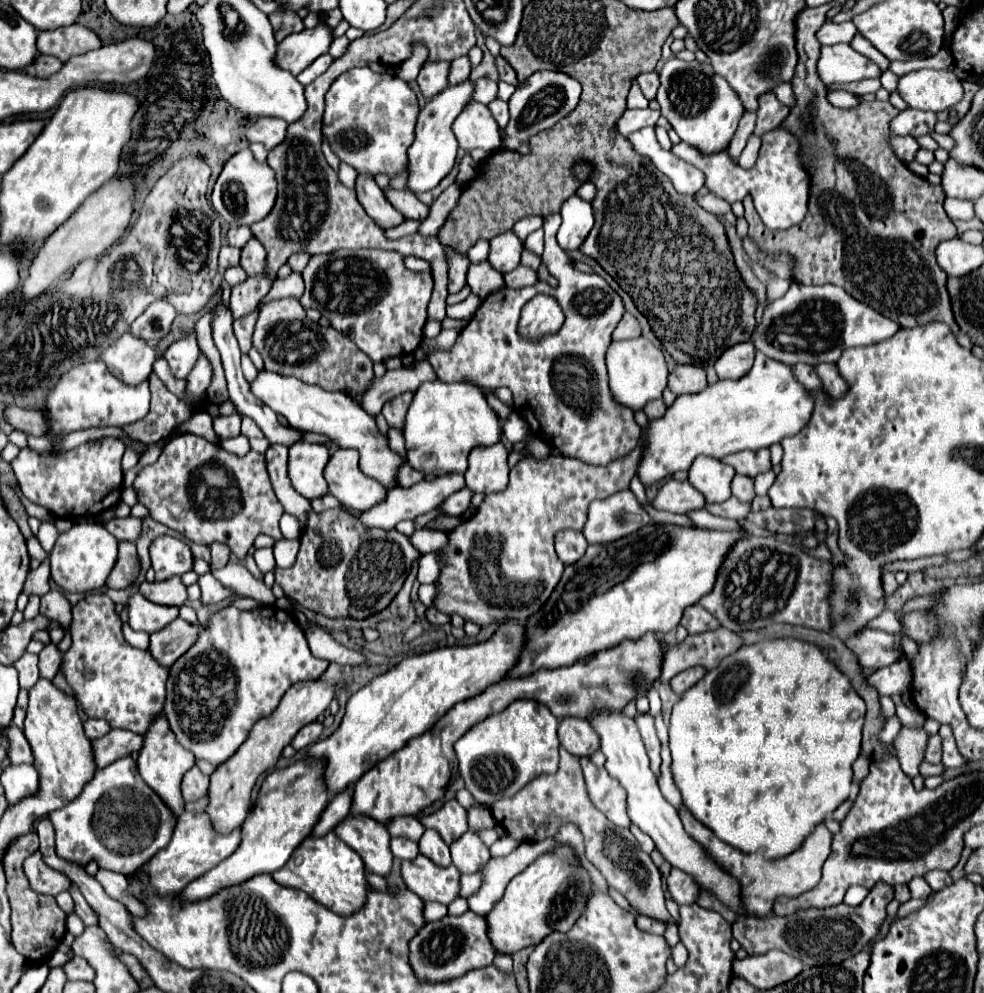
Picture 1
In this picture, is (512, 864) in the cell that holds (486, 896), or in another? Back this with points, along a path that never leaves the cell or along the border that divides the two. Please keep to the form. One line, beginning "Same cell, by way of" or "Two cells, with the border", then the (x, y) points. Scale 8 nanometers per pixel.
Same cell, by way of (495, 877)

